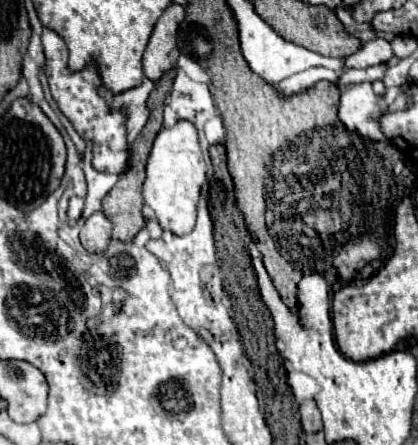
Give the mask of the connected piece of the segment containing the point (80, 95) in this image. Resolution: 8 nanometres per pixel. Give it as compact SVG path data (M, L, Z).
M43 29L43 49L45 49L45 63L47 63L47 79L49 79L49 87L53 93L53 99L57 101L59 109L71 119L71 123L75 125L75 129L79 131L81 137L85 137L87 141L93 141L95 149L93 149L93 165L99 171L111 171L111 173L123 173L127 169L127 161L129 161L129 149L127 149L127 141L125 141L125 115L119 111L113 111L111 107L107 107L105 99L101 99L97 95L97 87L101 87L101 79L97 73L97 67L93 63L89 63L83 71L79 73L71 73L67 69L67 45L65 41L51 29Z

